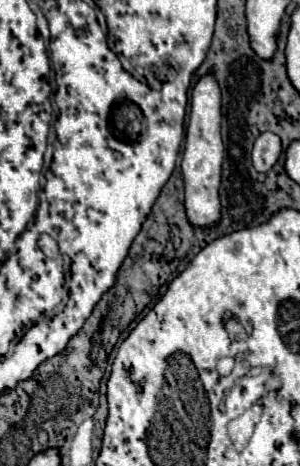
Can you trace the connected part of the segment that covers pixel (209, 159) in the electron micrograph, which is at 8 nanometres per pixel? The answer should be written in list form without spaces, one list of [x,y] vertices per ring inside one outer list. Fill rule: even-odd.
[[[213,73],[203,75],[191,93],[191,115],[187,125],[187,141],[183,153],[183,179],[185,179],[185,211],[193,227],[213,227],[221,221],[221,163],[223,163],[223,143],[219,133],[221,123],[221,91]]]

